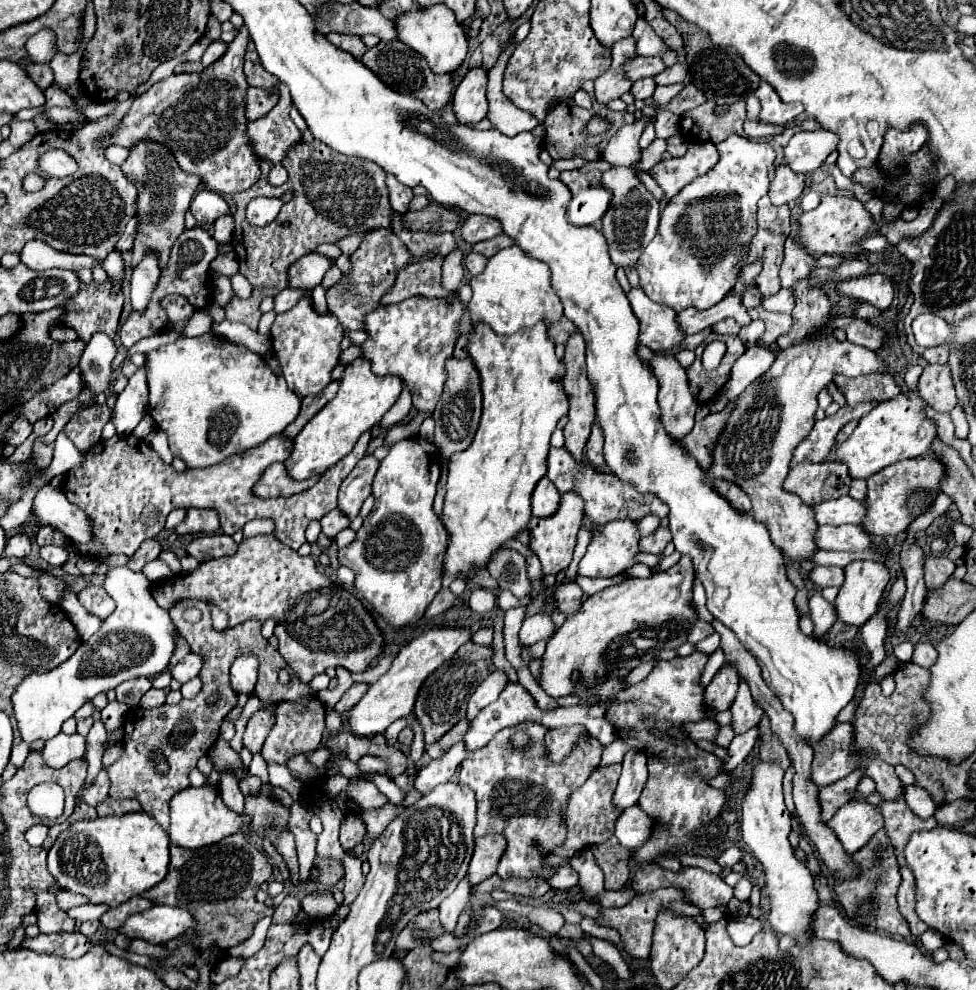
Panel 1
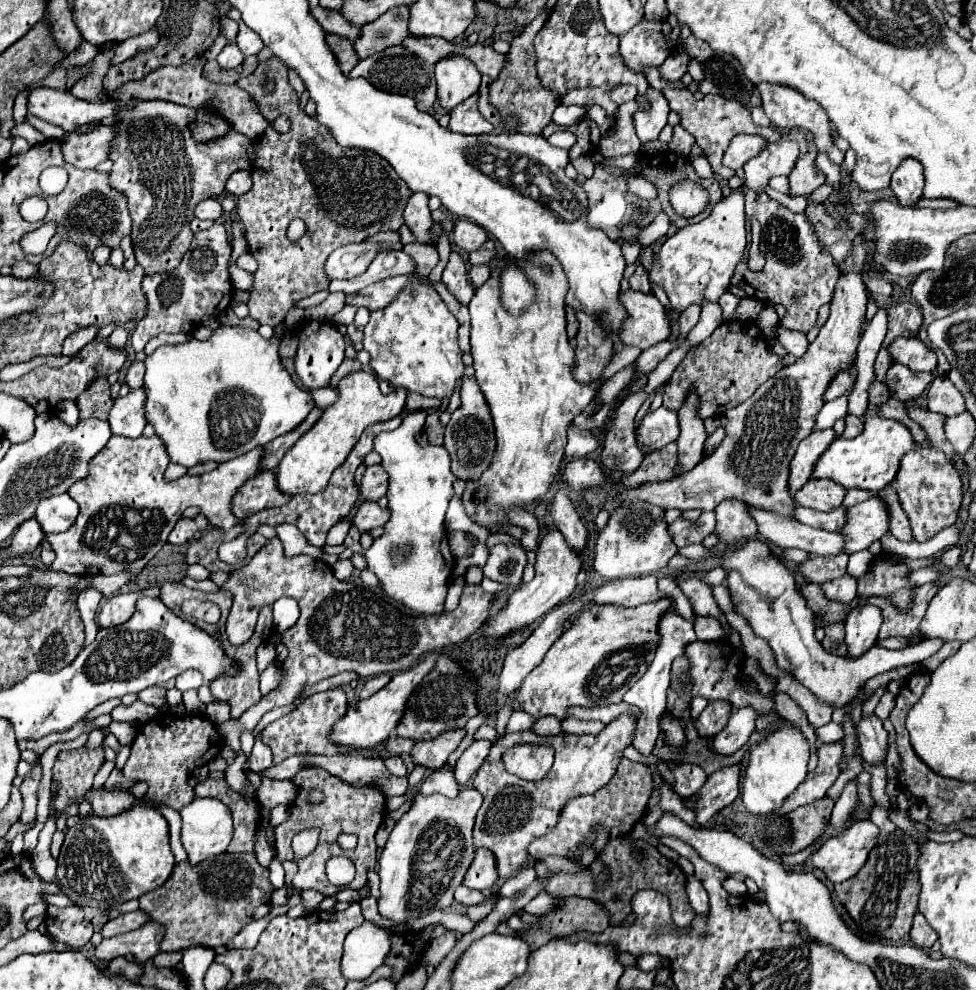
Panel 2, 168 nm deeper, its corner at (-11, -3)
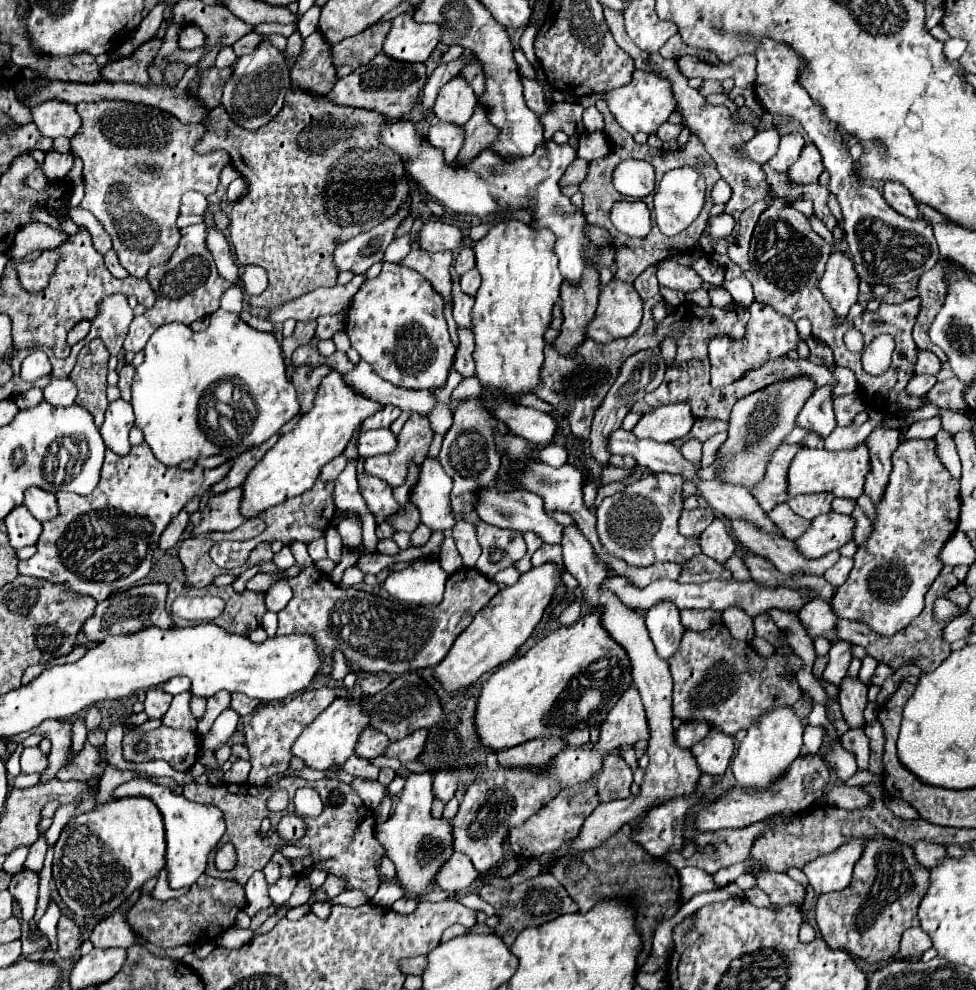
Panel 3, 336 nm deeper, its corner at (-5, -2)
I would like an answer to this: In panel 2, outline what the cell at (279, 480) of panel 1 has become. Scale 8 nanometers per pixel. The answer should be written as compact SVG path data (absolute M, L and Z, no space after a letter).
M271 469L271 471L261 471L251 481L247 481L233 497L233 513L237 517L247 517L261 509L281 507L289 503L293 497L279 491L275 477L277 473Z

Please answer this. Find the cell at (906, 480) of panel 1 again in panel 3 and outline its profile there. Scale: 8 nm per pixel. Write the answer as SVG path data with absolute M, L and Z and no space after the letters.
M837 512L817 516L811 526L795 540L795 548L803 558L821 558L831 550L839 550L845 542L853 540L853 518Z

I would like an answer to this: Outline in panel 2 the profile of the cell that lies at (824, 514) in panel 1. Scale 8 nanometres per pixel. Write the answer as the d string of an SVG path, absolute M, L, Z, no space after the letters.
M797 505L795 519L799 523L805 523L805 525L811 525L811 527L817 527L817 529L841 531L845 527L845 523L847 523L847 507L841 505L835 511L821 513L821 511L815 511L815 509L807 509L807 507L799 507Z

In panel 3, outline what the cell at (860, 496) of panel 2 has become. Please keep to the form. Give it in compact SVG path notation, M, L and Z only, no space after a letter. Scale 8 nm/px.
M835 498L833 500L833 512L851 514L853 508L855 508L855 500L845 500L845 498Z

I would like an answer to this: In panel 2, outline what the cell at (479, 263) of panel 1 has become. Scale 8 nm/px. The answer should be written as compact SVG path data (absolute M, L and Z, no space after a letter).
M475 265L469 269L469 281L473 283L473 287L481 287L489 277L491 277L489 265Z

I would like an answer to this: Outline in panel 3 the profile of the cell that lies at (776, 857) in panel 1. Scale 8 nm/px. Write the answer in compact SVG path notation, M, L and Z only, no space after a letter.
M781 706L781 708L773 708L767 710L765 714L761 714L749 728L747 728L747 736L741 740L737 754L733 758L733 774L735 780L741 788L749 790L757 790L757 788L765 788L765 784L771 784L773 780L777 780L777 776L781 776L781 772L785 772L785 768L789 768L789 764L801 754L803 748L803 722L801 718L795 714L795 710L791 706Z

